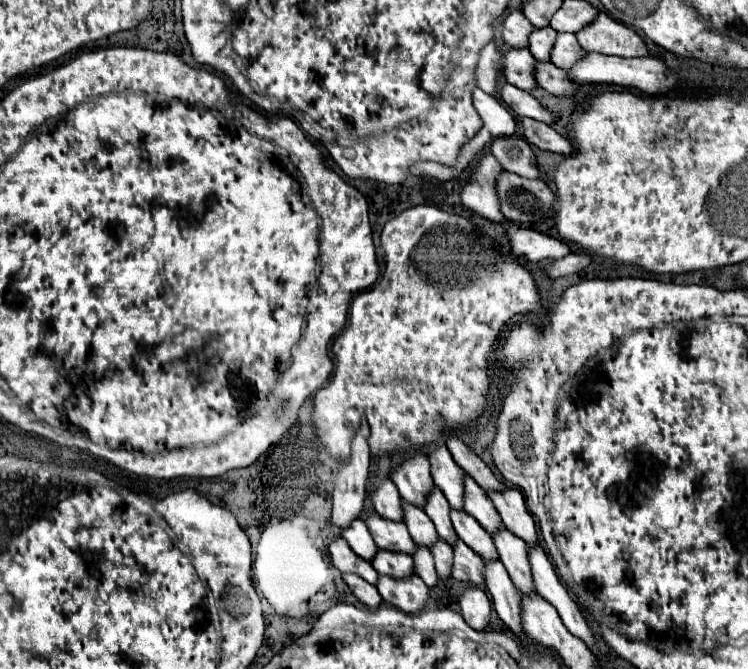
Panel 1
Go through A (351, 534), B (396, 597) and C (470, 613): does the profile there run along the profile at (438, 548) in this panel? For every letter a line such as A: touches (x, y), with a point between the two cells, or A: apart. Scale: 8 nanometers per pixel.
A: apart
B: apart
C: apart

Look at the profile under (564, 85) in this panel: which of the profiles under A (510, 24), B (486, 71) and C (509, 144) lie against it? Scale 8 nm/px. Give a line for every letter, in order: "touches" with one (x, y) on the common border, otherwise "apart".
A: apart
B: apart
C: apart

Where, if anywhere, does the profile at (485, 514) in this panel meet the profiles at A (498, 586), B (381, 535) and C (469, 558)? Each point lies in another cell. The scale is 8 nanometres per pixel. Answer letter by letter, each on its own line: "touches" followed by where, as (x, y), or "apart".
A: apart
B: apart
C: apart

